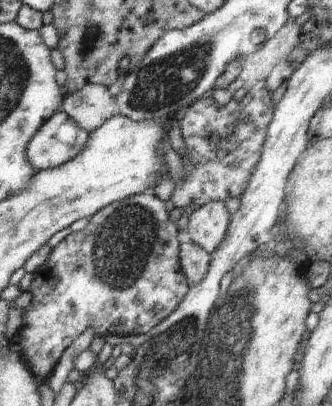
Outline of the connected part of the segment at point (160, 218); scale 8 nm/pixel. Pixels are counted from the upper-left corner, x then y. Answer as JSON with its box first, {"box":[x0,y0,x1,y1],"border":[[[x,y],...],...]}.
{"box":[17,193,189,380],"border":[[[144,193],[103,207],[89,217],[84,229],[70,233],[54,247],[48,260],[35,270],[28,291],[33,298],[17,332],[23,345],[20,357],[32,375],[48,380],[62,353],[88,327],[96,331],[96,336],[145,334],[182,303],[189,285],[179,256],[181,240],[177,224],[170,221],[164,204],[152,193]]]}

